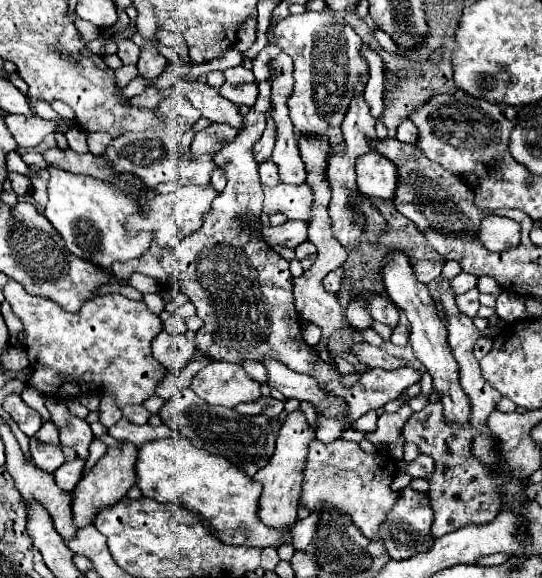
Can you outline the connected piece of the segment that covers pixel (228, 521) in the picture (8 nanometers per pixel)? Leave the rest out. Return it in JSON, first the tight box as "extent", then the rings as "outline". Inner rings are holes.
{"extent":[137,439,293,547],"outline":[[[157,439],[139,447],[137,461],[137,485],[145,497],[159,503],[179,503],[187,511],[195,513],[215,535],[227,545],[245,547],[281,547],[293,535],[293,525],[275,529],[263,525],[257,517],[261,483],[241,473],[233,463],[221,455],[213,455],[205,449],[197,449],[189,439]]]}

